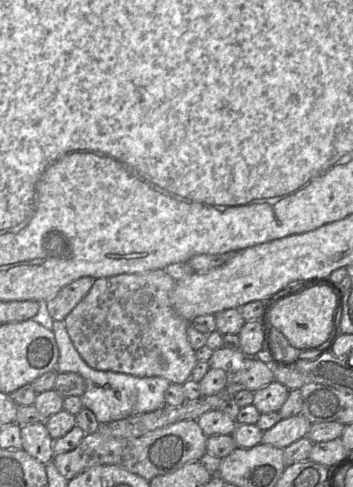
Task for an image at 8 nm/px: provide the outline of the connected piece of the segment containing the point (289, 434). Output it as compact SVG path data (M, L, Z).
M302 414L281 419L263 432L262 444L284 449L295 441L306 437L312 423Z

